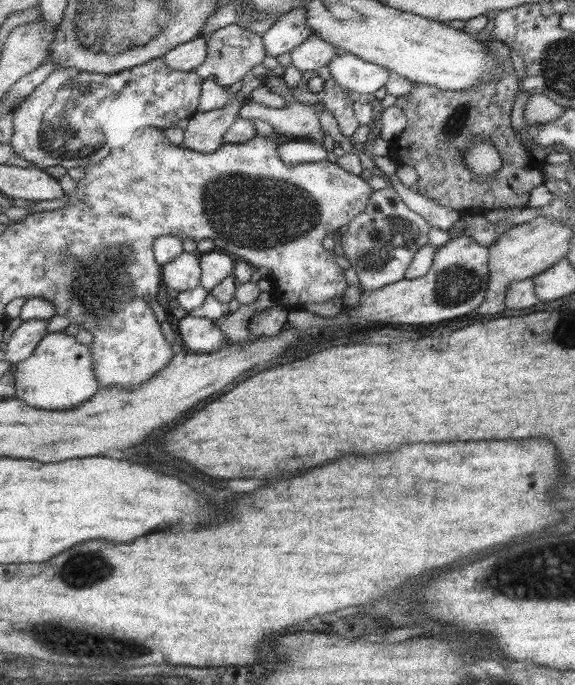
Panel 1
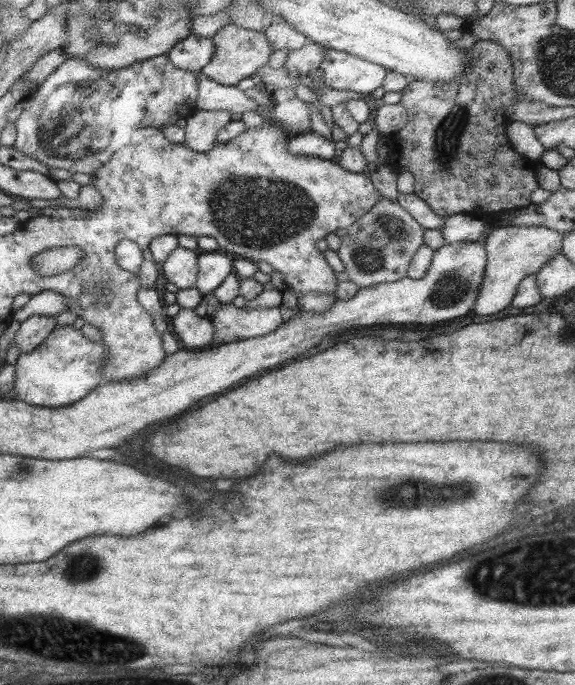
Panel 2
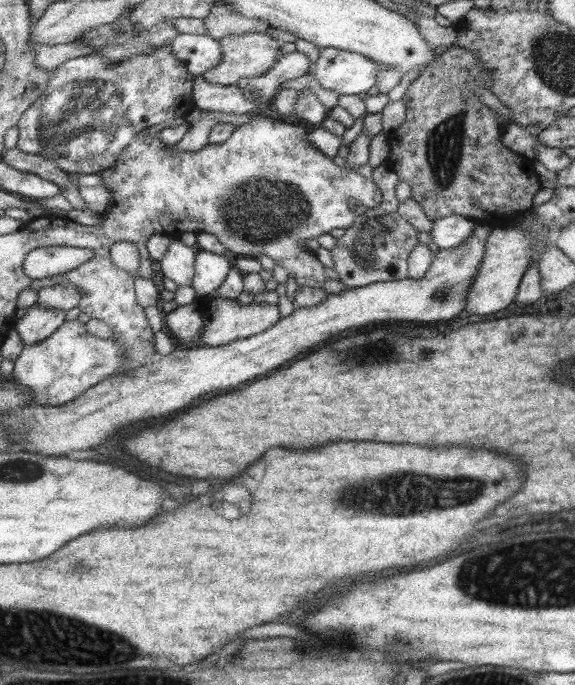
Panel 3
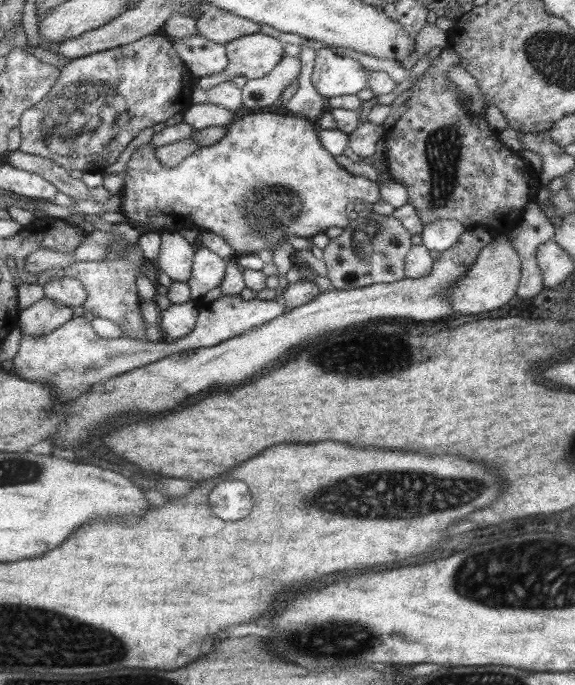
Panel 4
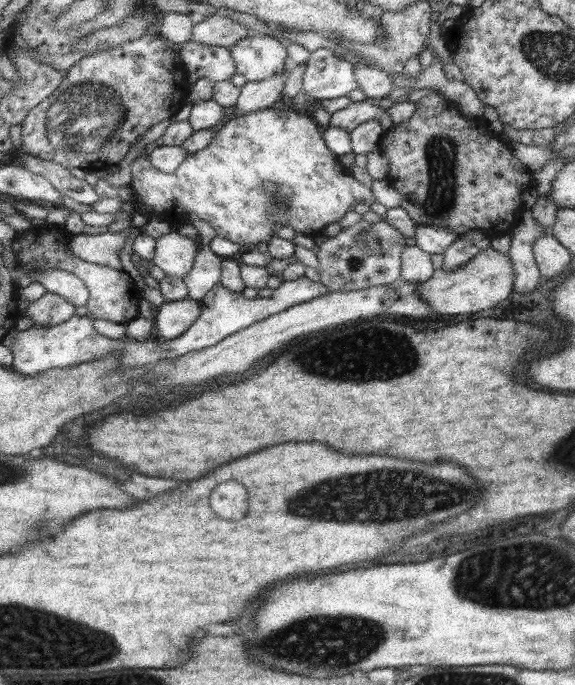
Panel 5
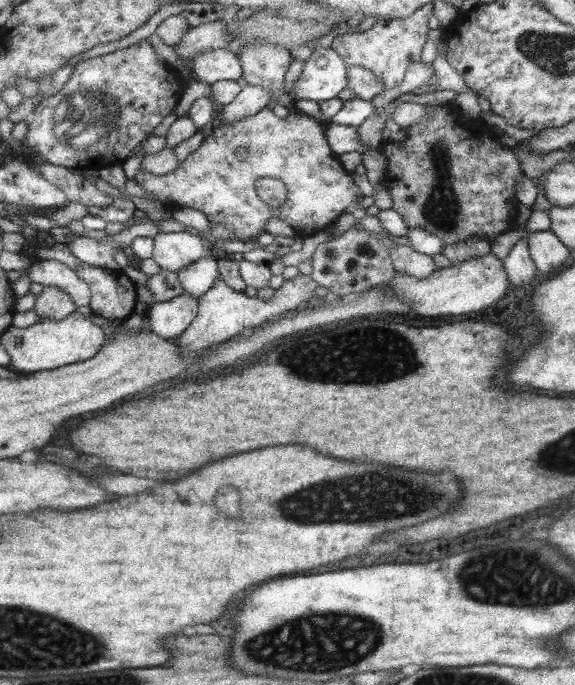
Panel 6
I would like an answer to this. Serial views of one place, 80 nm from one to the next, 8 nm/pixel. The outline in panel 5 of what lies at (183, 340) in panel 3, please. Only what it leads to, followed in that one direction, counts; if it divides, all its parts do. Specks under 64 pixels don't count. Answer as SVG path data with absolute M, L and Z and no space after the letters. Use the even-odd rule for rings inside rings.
M189 298L164 302L155 309L152 320L154 337L162 341L170 341L183 336L202 315L201 302Z

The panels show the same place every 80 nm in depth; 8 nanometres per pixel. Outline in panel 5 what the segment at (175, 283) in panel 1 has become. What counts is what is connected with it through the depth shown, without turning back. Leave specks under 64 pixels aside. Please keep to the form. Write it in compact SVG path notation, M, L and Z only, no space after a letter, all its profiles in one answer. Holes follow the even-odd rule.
M177 231L171 232L157 239L153 263L166 274L184 279L191 272L200 248L199 239L191 240Z

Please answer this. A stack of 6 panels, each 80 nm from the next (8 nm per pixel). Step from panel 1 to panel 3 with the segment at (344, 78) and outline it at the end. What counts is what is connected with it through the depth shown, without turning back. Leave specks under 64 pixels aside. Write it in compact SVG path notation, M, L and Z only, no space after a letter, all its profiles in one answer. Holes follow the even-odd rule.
M323 49L317 61L313 61L317 84L323 90L332 90L339 95L366 93L376 84L378 72L375 62L345 50Z

